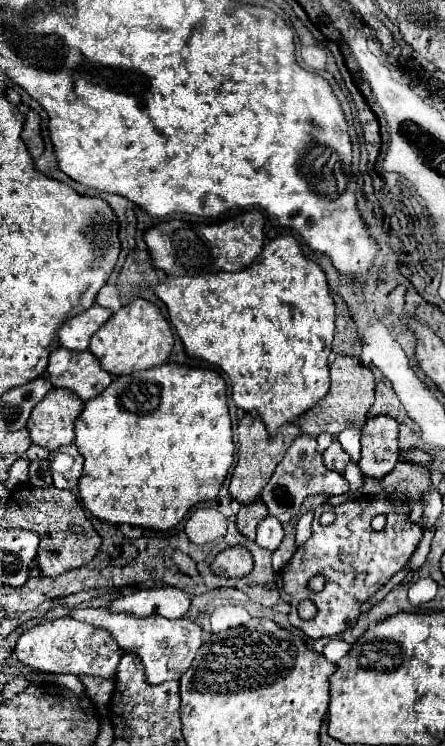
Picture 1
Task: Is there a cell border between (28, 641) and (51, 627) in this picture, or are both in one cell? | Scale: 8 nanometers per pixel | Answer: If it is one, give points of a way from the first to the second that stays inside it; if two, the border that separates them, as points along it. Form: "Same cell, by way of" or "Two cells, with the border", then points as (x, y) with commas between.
Same cell, by way of (40, 635)

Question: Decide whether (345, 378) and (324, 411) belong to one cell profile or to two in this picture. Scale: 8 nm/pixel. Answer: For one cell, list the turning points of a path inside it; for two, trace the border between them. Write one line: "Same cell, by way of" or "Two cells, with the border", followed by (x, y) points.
Same cell, by way of (355, 380), (329, 411)

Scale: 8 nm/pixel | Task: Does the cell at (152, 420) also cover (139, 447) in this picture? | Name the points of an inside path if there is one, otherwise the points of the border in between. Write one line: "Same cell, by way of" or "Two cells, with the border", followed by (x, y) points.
Same cell, by way of (146, 434)

